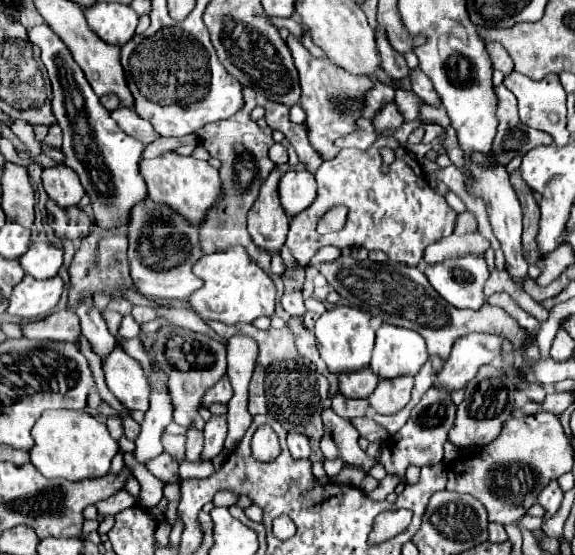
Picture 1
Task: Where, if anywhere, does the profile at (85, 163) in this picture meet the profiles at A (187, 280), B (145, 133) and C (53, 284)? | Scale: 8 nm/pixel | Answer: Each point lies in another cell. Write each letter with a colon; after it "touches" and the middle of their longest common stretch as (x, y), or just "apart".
A: touches (131, 208)
B: touches (125, 130)
C: apart

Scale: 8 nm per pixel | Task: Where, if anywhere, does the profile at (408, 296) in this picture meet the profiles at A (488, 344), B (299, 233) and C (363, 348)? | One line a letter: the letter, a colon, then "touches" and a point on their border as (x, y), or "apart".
A: touches (473, 332)
B: touches (404, 263)
C: touches (358, 308)

